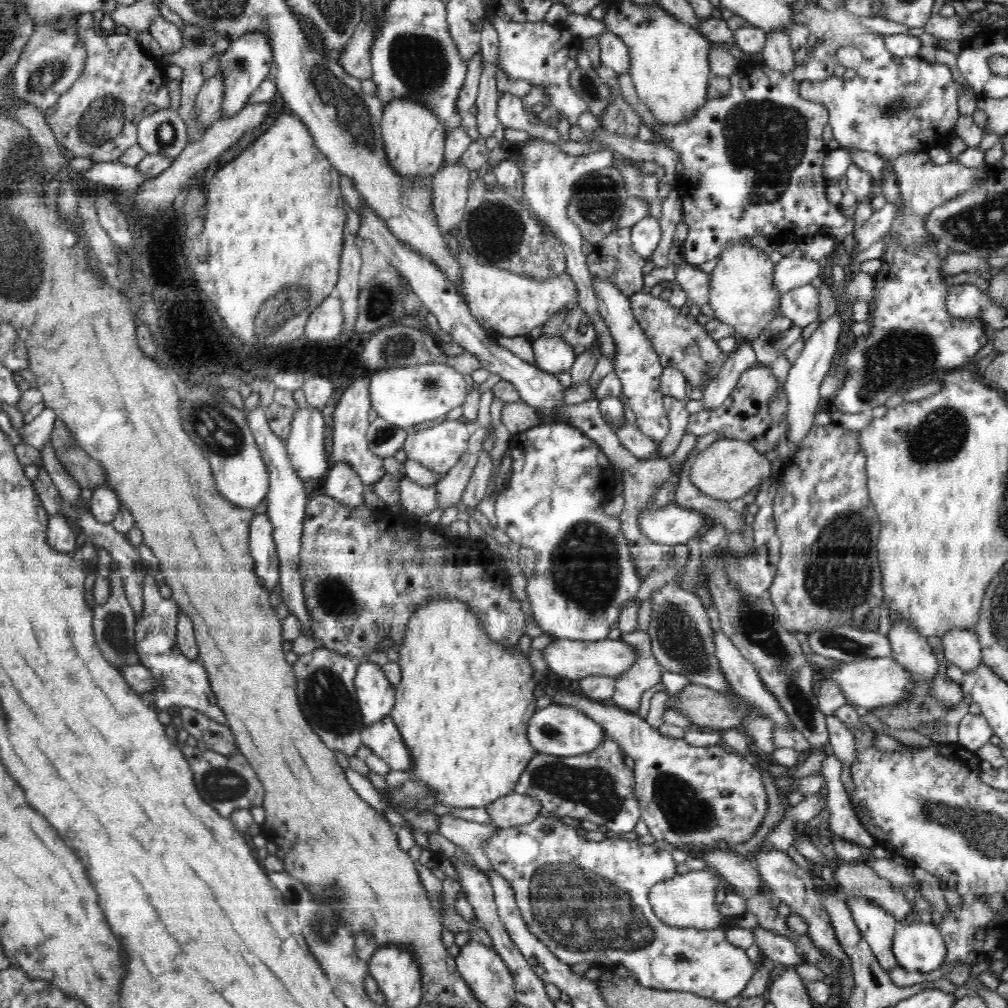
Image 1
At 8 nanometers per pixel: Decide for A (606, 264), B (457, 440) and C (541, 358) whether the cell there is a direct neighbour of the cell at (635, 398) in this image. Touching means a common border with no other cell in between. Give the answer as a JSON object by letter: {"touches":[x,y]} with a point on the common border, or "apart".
{"A":{"touches":[611,285]},"B":"apart","C":"apart"}

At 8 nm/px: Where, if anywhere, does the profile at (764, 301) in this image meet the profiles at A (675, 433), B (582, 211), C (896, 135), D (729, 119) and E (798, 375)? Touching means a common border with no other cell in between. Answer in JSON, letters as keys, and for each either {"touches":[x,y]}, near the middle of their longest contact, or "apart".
{"A":"apart","B":"apart","C":"apart","D":{"touches":[731,243]},"E":"apart"}

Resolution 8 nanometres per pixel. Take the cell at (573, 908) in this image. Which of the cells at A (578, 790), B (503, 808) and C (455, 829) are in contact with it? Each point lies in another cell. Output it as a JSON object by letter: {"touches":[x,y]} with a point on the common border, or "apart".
{"A":{"touches":[568,820]},"B":{"touches":[520,824]},"C":{"touches":[484,848]}}

